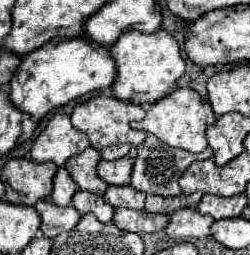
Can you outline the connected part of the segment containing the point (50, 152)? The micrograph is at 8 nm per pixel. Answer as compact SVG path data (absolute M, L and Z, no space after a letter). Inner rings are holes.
M55 114L45 130L35 138L29 156L35 162L51 160L57 166L63 166L71 156L83 152L87 146L87 134L75 130L67 114Z

